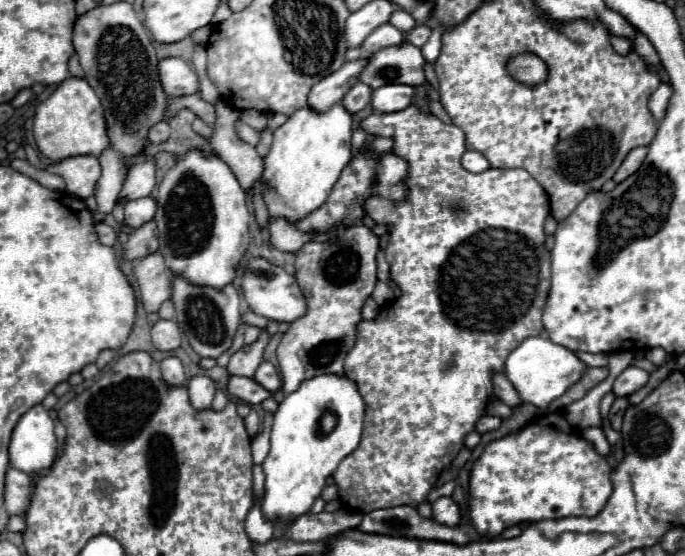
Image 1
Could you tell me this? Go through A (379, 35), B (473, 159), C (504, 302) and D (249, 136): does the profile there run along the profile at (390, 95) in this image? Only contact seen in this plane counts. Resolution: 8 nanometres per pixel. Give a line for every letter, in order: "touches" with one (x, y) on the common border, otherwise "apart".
A: apart
B: apart
C: touches (394, 111)
D: apart

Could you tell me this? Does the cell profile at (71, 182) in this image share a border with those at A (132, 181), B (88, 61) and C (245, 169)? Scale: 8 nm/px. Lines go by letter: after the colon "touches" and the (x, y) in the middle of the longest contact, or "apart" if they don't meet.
A: apart
B: touches (100, 175)
C: apart

